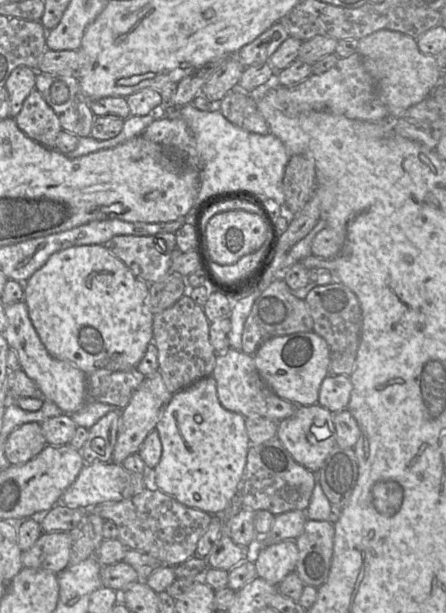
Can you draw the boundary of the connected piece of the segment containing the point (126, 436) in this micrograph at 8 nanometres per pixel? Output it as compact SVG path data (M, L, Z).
M160 372L145 377L142 384L133 393L129 403L121 409L112 462L121 464L129 455L138 453L147 435L156 428L156 424L169 404L172 395L167 390Z

